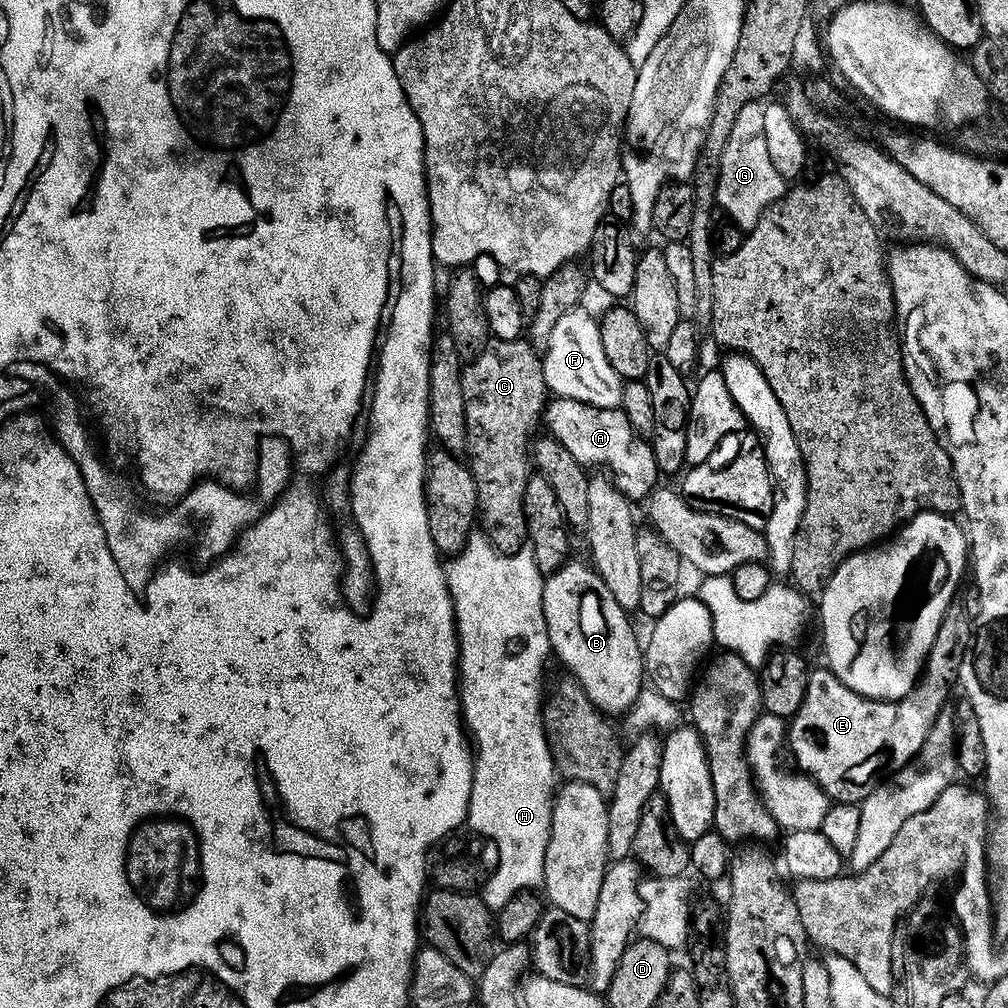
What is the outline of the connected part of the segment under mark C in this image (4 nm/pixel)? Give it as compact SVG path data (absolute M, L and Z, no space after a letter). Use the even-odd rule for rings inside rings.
M491 336L482 354L461 367L459 381L463 416L466 418L466 462L474 480L480 480L480 486L475 488L492 484L492 476L496 476L496 484L500 484L504 476L512 476L512 472L504 472L504 468L516 468L516 480L520 480L520 476L532 476L531 442L539 433L538 426L540 424L541 427L550 393L545 382L543 359L529 339L521 336L514 340L502 340Z

